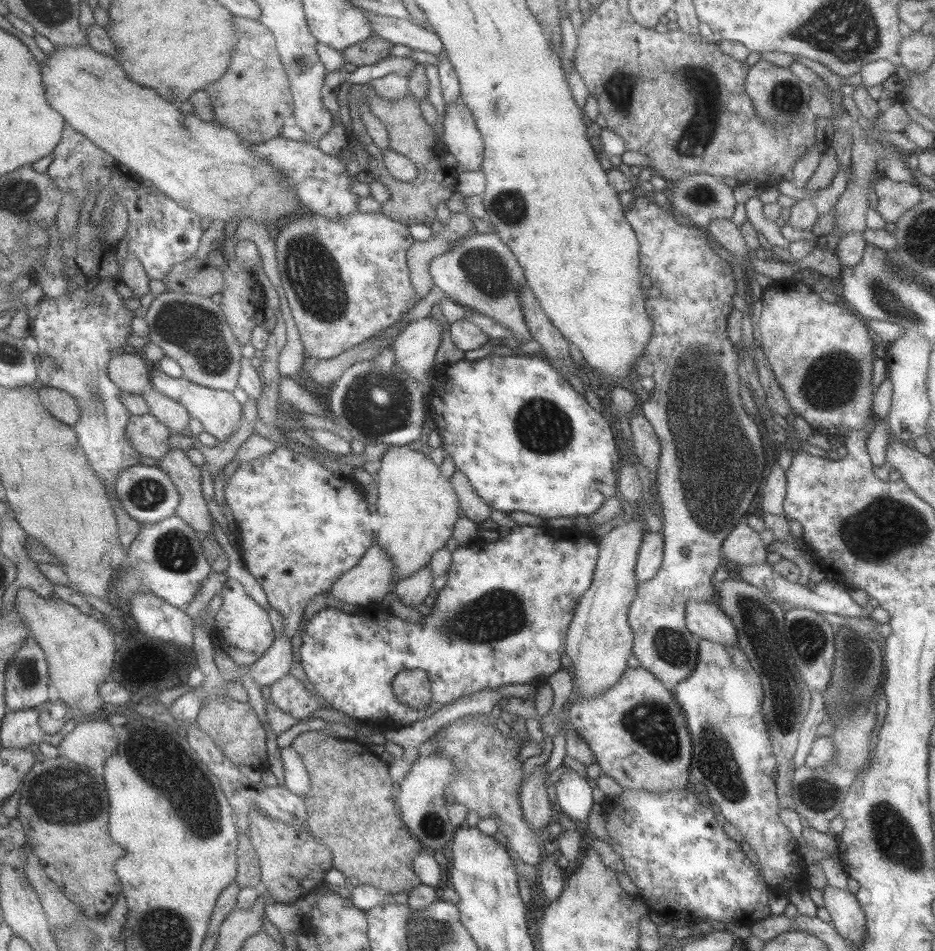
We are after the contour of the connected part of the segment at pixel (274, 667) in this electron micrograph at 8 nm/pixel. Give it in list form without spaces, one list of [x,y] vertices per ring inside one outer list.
[[[267,609],[269,622],[273,627],[274,641],[265,649],[265,652],[249,665],[249,675],[257,686],[270,685],[283,678],[289,672],[292,653],[290,638],[284,635],[283,619],[274,609]]]

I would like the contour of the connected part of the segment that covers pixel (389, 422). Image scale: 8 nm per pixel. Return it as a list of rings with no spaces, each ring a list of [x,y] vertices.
[[[392,346],[377,356],[351,364],[332,384],[329,412],[352,438],[367,444],[408,445],[423,439],[423,396],[412,378],[395,364]]]

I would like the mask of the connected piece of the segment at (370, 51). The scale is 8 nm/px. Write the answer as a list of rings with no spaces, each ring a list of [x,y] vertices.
[[[372,34],[365,40],[349,45],[340,51],[343,62],[349,62],[356,67],[374,65],[387,56],[387,50],[392,44]]]

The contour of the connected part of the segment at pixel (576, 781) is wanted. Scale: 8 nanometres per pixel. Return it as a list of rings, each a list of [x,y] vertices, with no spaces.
[[[565,767],[559,780],[555,783],[557,806],[561,814],[572,820],[588,824],[587,817],[593,800],[591,789],[586,779],[575,773],[573,769]]]

